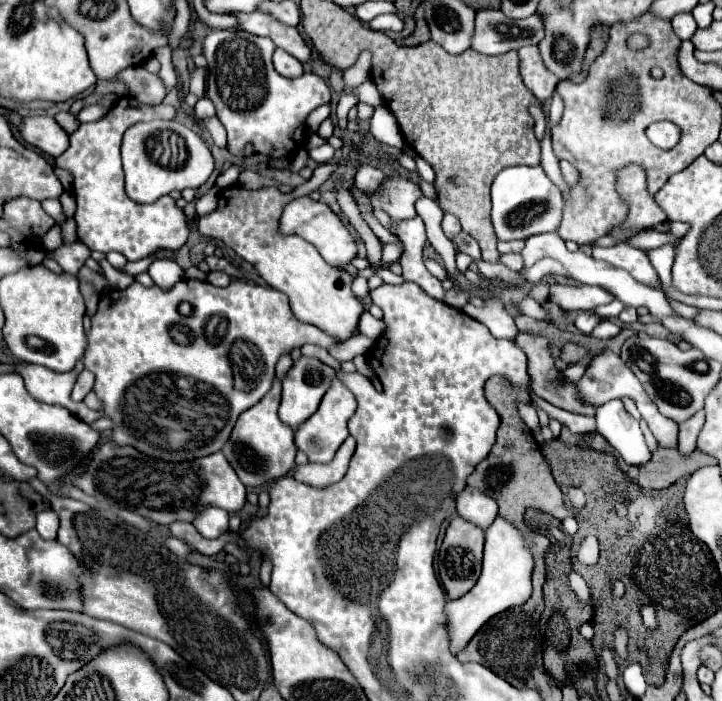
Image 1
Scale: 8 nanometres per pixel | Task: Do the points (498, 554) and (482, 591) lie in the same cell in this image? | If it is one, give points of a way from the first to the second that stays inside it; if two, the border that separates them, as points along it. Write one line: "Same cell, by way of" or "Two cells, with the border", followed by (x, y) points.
Same cell, by way of (489, 573)

